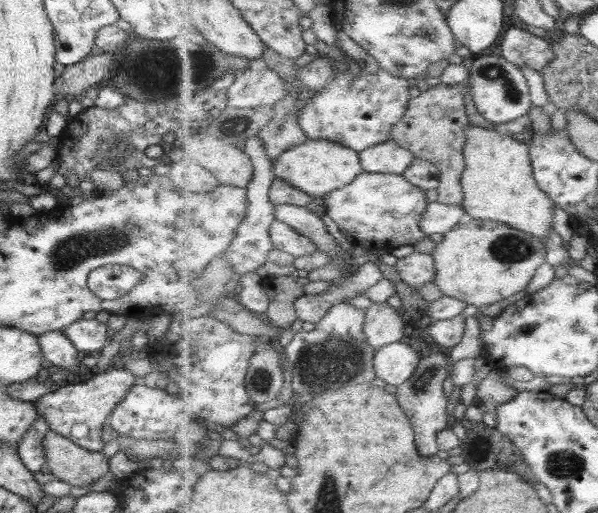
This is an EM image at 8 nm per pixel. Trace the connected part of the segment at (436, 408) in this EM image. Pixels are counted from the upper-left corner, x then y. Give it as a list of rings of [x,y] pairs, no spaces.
[[[444,348],[440,351],[430,352],[422,357],[418,369],[407,382],[397,386],[394,393],[400,402],[400,405],[406,410],[412,425],[415,427],[416,441],[419,452],[425,456],[436,456],[440,453],[438,445],[438,434],[446,430],[446,425],[450,423],[450,414],[448,414],[448,398],[444,393],[444,381],[448,377],[450,368],[450,359],[448,351]]]

